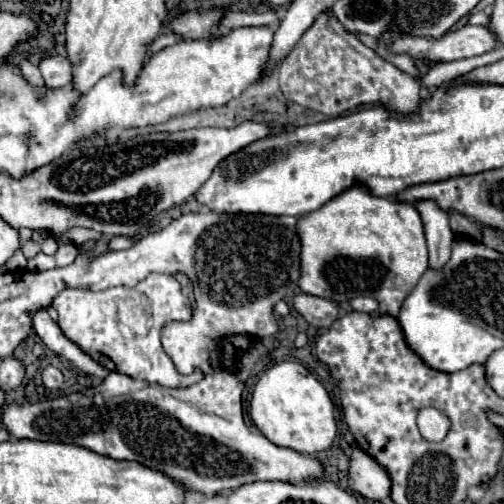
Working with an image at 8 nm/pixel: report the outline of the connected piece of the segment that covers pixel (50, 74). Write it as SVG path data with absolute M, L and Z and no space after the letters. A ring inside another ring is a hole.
M59 55L45 57L45 59L41 59L39 69L41 69L45 85L49 89L65 87L71 83L71 71L69 71L69 63L65 57L59 57Z

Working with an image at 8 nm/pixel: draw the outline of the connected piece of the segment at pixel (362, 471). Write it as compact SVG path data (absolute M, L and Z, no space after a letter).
M353 445L349 459L349 487L371 501L383 501L391 493L391 477L359 445Z

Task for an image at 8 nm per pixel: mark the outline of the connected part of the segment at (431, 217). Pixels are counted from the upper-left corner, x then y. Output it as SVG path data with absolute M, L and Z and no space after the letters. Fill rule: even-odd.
M419 201L415 203L415 209L419 211L425 225L425 237L429 247L429 267L443 269L449 261L449 253L455 241L455 235L449 227L449 215L443 209L439 209L433 201Z

